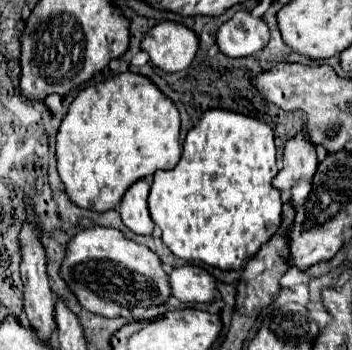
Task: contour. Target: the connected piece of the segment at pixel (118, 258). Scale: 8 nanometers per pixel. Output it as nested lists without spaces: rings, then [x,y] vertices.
[[[86,228],[66,242],[60,276],[78,304],[92,314],[116,318],[124,310],[160,306],[170,298],[168,278],[160,258],[144,244],[128,240],[114,228]]]

